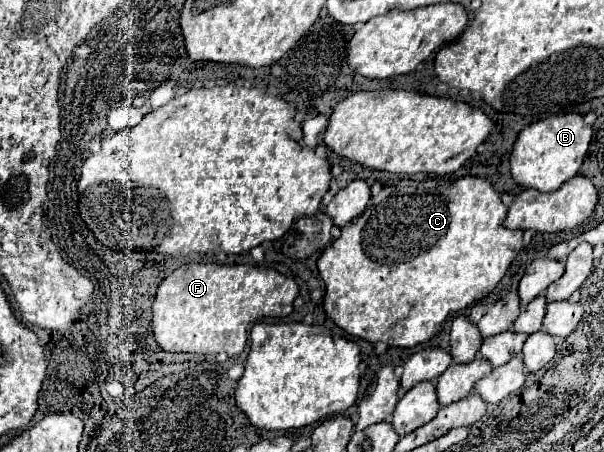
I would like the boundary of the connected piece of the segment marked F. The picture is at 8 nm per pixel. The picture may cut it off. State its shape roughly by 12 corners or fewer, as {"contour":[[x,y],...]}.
{"contour":[[184,264],[158,286],[166,352],[238,356],[248,328],[292,312],[268,266]]}

